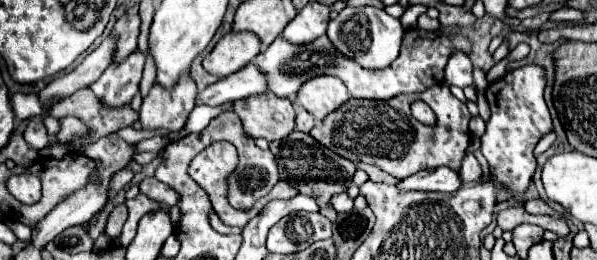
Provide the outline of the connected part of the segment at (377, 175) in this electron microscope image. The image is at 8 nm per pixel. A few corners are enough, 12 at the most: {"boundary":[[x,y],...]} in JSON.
{"boundary":[[357,162],[355,166],[364,170],[370,180],[396,184],[394,176],[382,172],[372,164]]}

